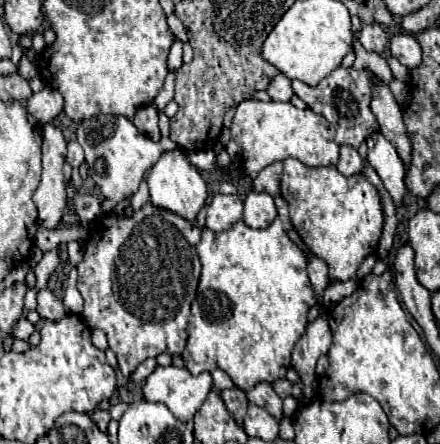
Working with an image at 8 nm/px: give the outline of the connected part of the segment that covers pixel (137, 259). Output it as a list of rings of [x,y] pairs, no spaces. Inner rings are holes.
[[[150,202],[140,210],[134,210],[130,216],[104,214],[96,226],[102,228],[102,232],[90,232],[84,244],[84,258],[76,266],[78,290],[84,298],[82,316],[90,328],[100,328],[106,332],[110,350],[118,358],[118,368],[128,378],[140,360],[150,356],[156,358],[162,352],[168,352],[170,356],[182,354],[186,346],[190,304],[196,296],[196,286],[200,280],[200,260],[196,252],[200,230],[190,220],[170,210],[156,208]]]

